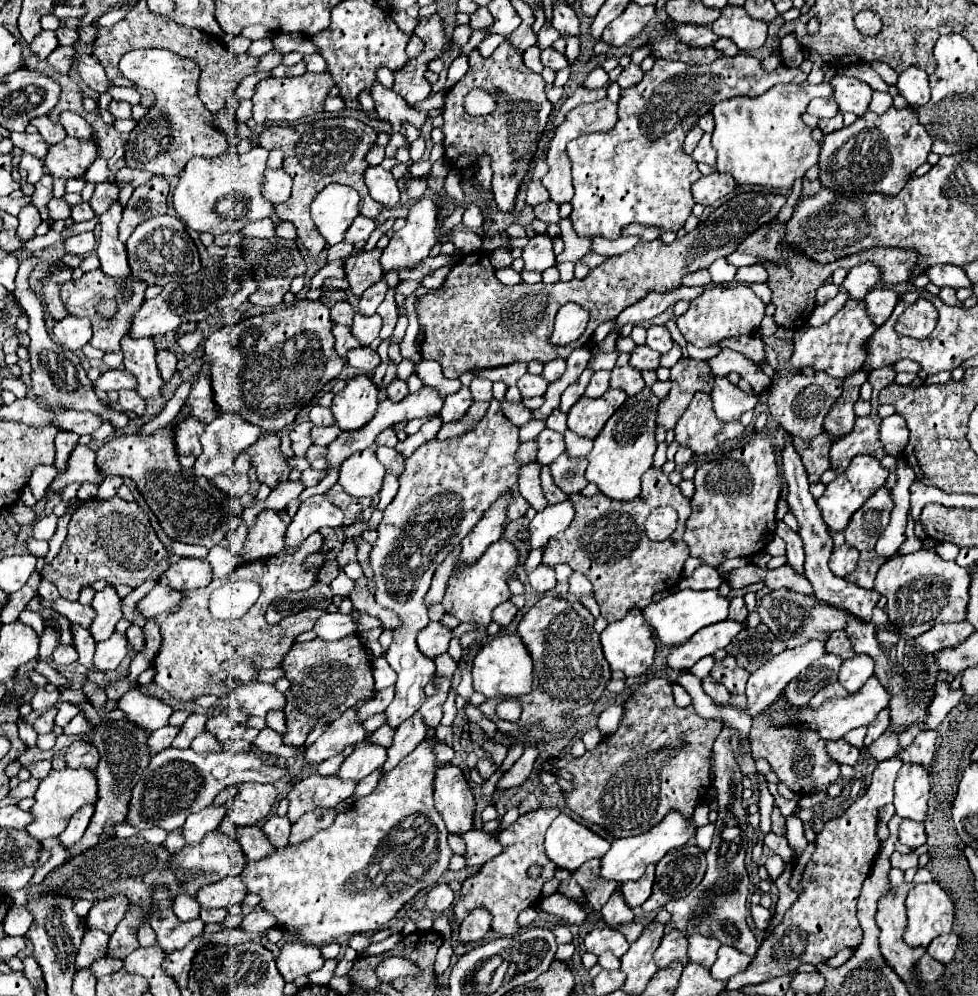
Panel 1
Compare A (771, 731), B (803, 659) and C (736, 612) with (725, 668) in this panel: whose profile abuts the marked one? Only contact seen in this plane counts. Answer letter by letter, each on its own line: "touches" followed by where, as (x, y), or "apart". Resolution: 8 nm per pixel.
A: apart
B: touches (746, 683)
C: apart

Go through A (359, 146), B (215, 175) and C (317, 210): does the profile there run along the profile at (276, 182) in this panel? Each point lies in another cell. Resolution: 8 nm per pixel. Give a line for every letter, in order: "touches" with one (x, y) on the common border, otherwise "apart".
A: touches (290, 189)
B: touches (261, 190)
C: apart

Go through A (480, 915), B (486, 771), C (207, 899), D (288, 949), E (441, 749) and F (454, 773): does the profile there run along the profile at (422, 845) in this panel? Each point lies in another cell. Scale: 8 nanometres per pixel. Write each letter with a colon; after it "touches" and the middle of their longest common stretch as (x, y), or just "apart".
A: apart
B: apart
C: touches (244, 883)
D: touches (307, 942)
E: touches (433, 752)
F: touches (434, 803)

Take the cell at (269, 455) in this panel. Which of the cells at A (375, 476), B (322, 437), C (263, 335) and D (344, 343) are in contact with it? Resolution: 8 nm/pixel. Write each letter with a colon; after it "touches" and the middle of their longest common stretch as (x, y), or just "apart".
A: apart
B: apart
C: touches (270, 431)
D: apart

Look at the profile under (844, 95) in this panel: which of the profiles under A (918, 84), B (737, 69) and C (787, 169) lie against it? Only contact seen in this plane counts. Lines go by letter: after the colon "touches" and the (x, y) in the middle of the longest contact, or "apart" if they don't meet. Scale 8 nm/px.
A: apart
B: apart
C: touches (832, 89)

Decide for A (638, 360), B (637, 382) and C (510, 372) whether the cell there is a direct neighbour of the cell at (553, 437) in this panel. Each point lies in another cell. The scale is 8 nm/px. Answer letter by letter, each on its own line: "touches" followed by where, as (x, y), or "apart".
A: apart
B: apart
C: apart

